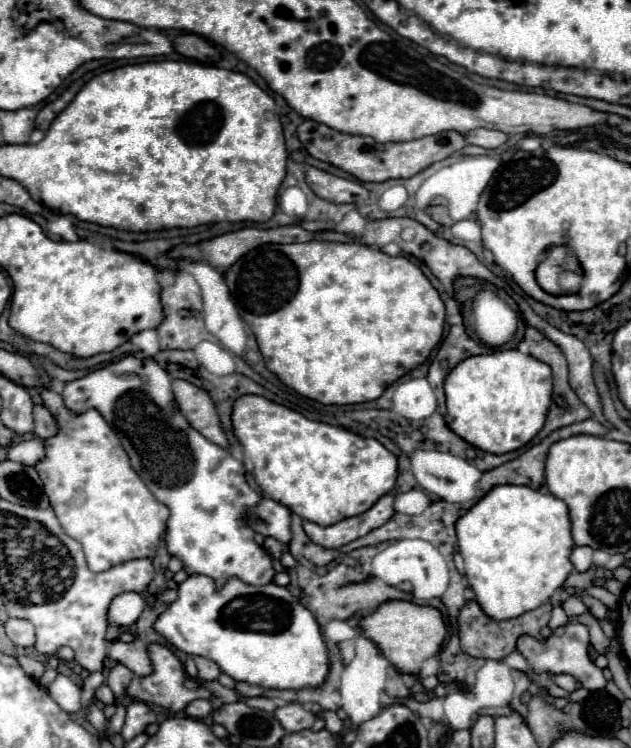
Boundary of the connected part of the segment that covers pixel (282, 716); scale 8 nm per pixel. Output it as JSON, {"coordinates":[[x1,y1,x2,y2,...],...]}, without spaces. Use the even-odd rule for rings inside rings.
{"coordinates":[[286,704,282,708,276,708,274,716,276,716,276,720,280,720,280,724,286,732,300,732,300,730,312,728,312,724,316,720,316,716,308,710,304,710,302,704]]}

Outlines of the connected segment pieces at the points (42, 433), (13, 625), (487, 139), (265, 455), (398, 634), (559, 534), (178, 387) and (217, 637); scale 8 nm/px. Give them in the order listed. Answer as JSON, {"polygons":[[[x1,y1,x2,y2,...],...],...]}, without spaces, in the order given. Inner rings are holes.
{"polygons":[[[36,404,34,406,34,434,40,438,50,438,56,434,56,430,58,426,56,426,54,416,42,404]],[[8,618,8,622,4,624,8,638,22,648,28,648,34,644,34,628,28,620,16,620,16,618]],[[478,128,478,130,472,130,464,136,466,136,468,144,476,144,476,146,482,146,482,148,498,148,508,140,504,132,488,130,488,128]],[[240,396,232,406,232,428,244,448,244,468,254,476,264,496,284,504,290,512,318,526,332,526,344,518,370,510,396,484,396,456,378,440,362,438,346,428,314,422,262,396]],[[402,600,382,604,376,612,362,620,362,626,366,638,370,638,400,672,420,672,422,662,440,652,440,644,446,634,442,614,436,608]],[[496,486,456,522,458,548,476,602,494,620,522,616,544,604,574,570,568,560,574,542,566,504,524,486]],[[174,380,172,392,178,410,186,416,186,420,196,428,202,436,206,436,210,442,228,448,228,440,220,428,218,414,214,410,214,404,206,390,196,388,194,384,186,380]],[[190,574,178,586,178,598,156,620,154,628,178,650,214,660,236,682,262,688,320,688,328,676,328,648,316,614,274,582,264,586,230,578,222,588,202,574]]]}

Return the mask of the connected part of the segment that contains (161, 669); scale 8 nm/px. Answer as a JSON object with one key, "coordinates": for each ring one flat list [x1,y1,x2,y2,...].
{"coordinates":[[150,644,146,648,146,652,148,652,148,656,152,660,152,674,148,674,148,676,134,676,130,680,130,686,126,688,126,696,128,698,140,700,140,702,146,702,146,704,156,704,156,706,162,706,162,708,166,708,170,712,184,710,192,700,198,700,198,698,210,700,212,698,212,692,208,688,198,688,198,690,184,688,184,678,186,678,184,666,182,666,178,656,168,646]]}

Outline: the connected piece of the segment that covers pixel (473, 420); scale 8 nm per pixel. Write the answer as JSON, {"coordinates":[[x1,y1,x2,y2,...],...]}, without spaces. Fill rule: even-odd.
{"coordinates":[[496,350,492,354,470,356,468,360,462,360,444,380,444,392,448,408,446,424,450,426,452,418,450,428,468,444,490,454,506,454,526,446,544,426,552,394,552,376,548,364,532,356,524,356,518,350]]}

